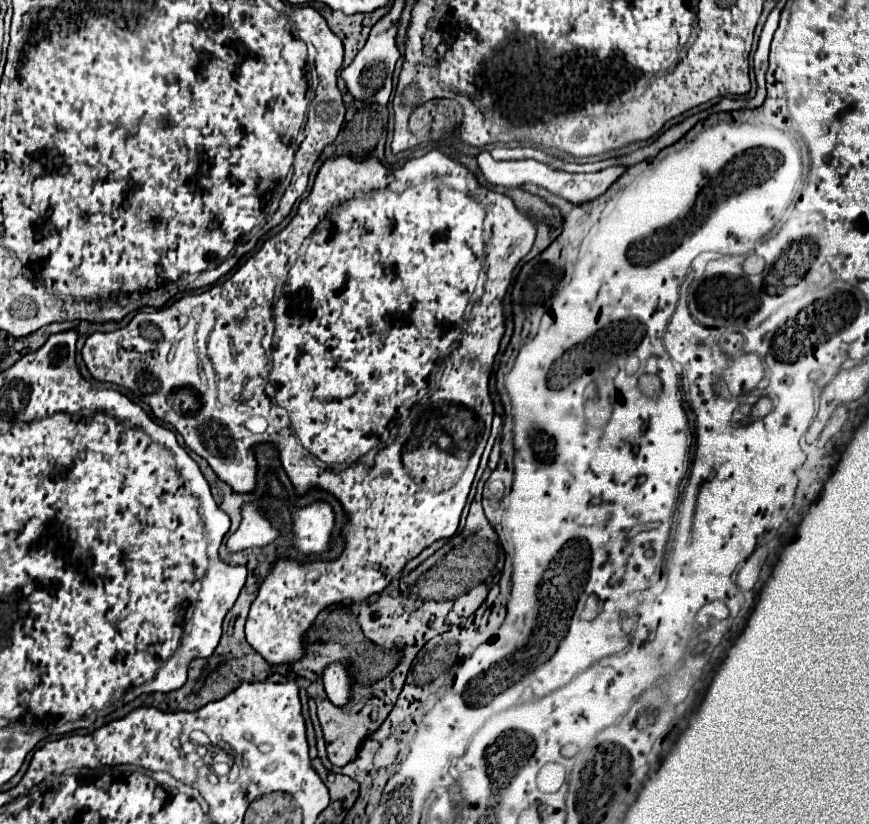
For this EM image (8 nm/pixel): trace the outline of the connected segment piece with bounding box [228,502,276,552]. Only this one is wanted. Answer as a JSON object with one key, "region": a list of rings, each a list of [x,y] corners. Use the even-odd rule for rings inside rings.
{"region":[[[256,502],[246,504],[242,508],[242,524],[240,524],[240,528],[236,530],[236,534],[232,534],[228,538],[228,550],[238,552],[242,548],[266,546],[268,542],[274,542],[276,530],[268,522],[268,518],[266,516],[262,518],[262,516],[264,516],[264,512],[260,510],[260,506]]]}

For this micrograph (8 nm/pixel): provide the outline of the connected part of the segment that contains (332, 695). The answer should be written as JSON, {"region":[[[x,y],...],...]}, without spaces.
{"region":[[[332,662],[324,668],[322,672],[322,680],[324,680],[324,690],[328,694],[328,700],[342,708],[350,702],[352,698],[352,690],[350,690],[350,676],[348,670],[342,662]]]}

